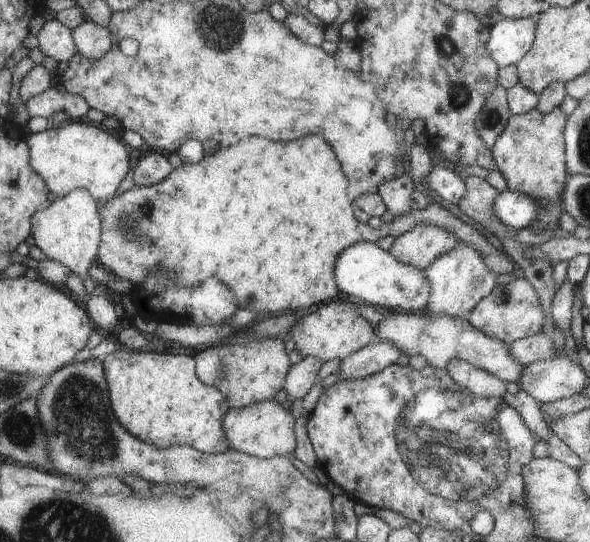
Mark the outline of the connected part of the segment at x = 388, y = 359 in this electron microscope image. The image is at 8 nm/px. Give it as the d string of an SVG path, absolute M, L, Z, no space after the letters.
M372 342L372 345L365 345L358 352L342 359L337 372L341 373L341 379L344 380L369 376L394 364L401 354L392 342Z

